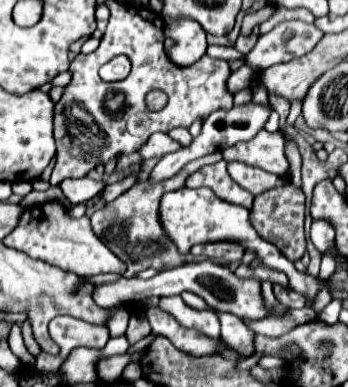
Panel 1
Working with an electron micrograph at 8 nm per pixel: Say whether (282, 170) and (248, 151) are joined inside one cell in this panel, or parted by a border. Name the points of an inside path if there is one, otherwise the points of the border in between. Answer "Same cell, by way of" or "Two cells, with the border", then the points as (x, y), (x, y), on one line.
Same cell, by way of (265, 163)

